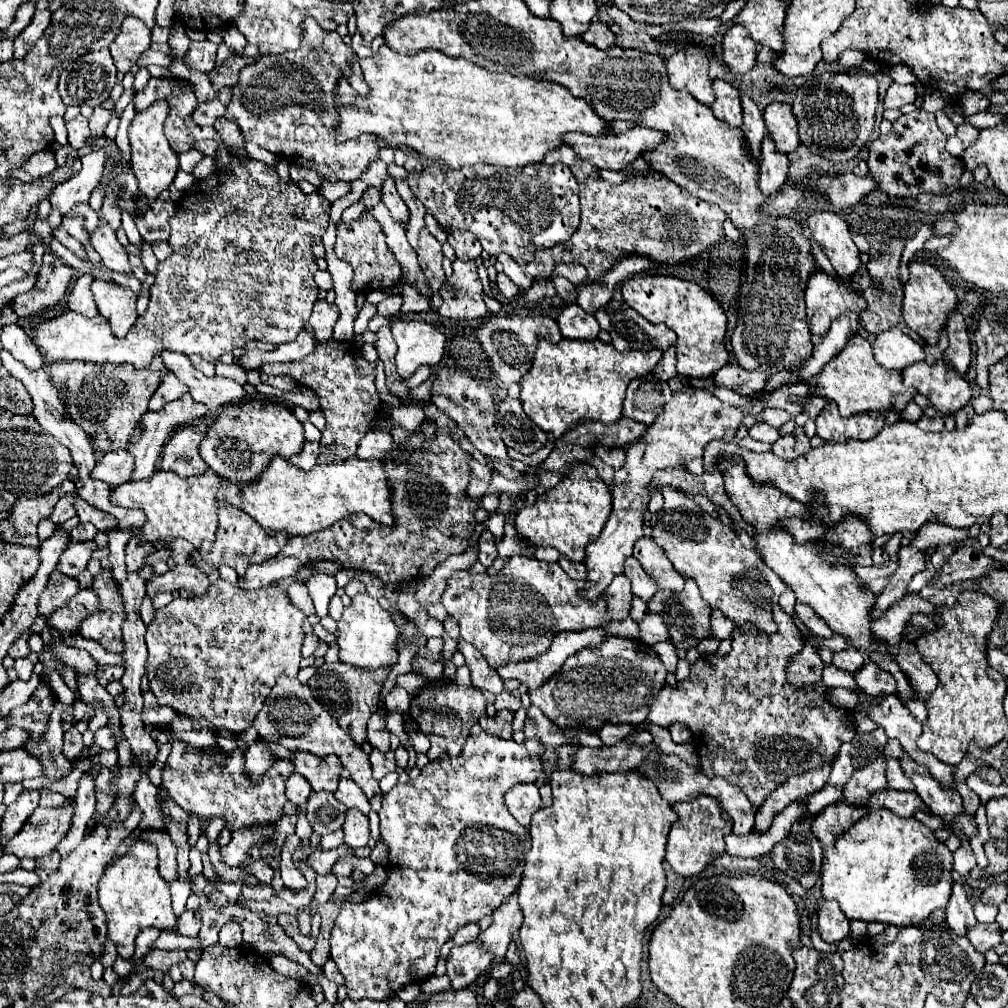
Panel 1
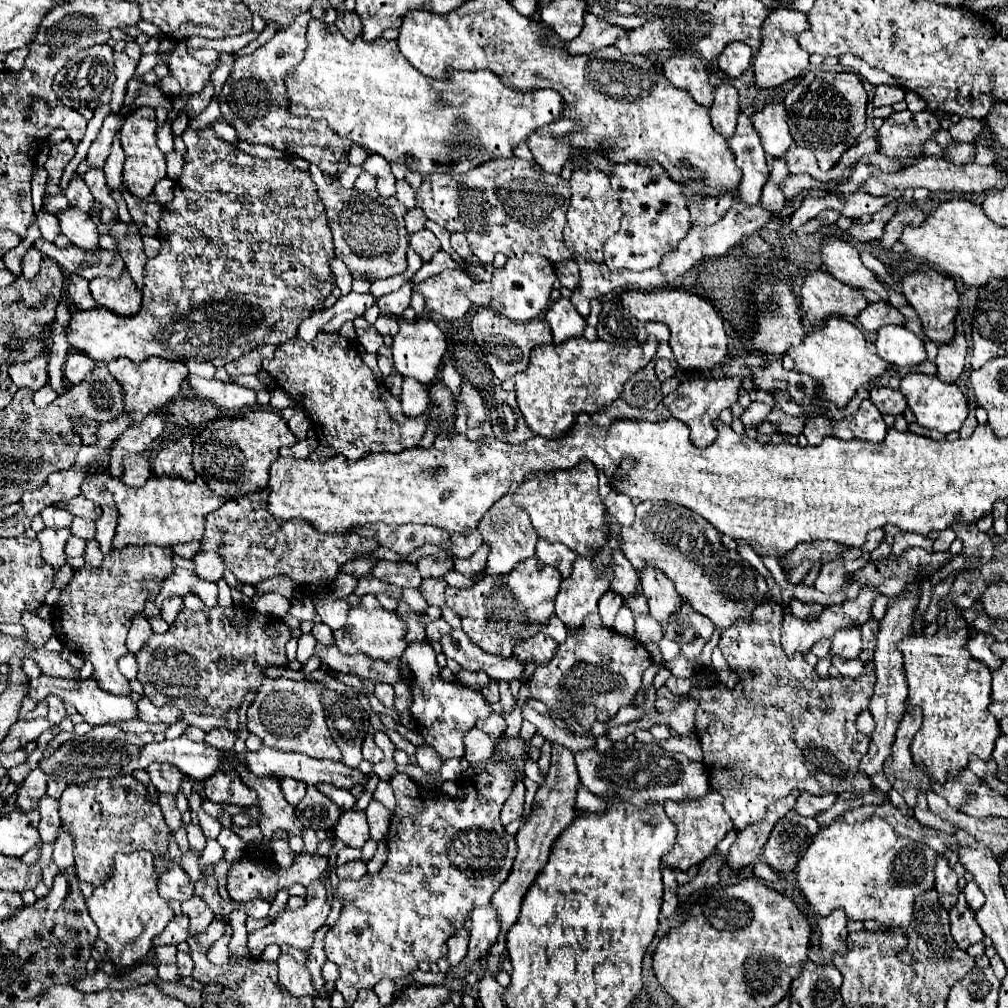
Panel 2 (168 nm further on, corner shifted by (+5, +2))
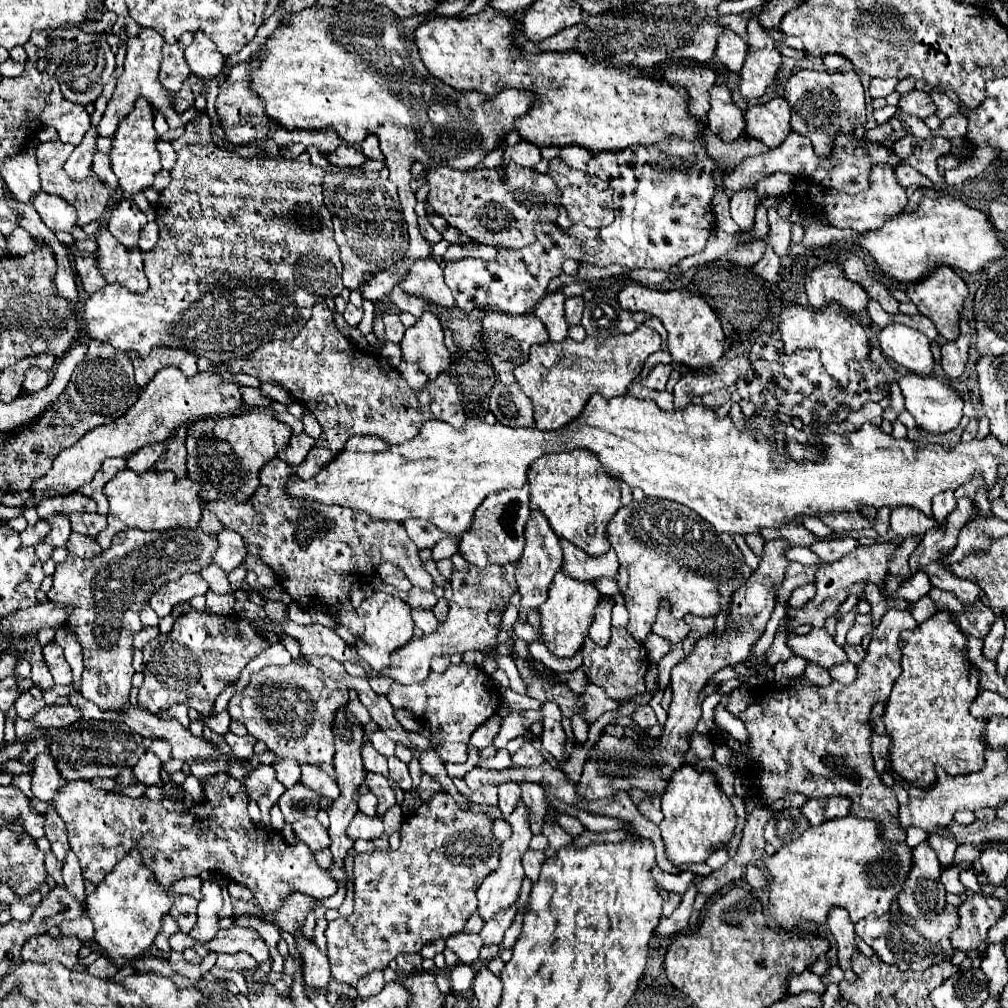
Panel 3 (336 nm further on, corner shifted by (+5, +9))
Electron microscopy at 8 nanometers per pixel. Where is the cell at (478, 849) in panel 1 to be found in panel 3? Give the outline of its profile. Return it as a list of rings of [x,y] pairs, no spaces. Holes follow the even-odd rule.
[[[435,793],[413,815],[407,815],[399,837],[401,847],[397,851],[379,849],[371,855],[355,855],[355,909],[347,919],[335,919],[325,929],[331,977],[339,983],[357,987],[363,975],[385,969],[399,953],[419,953],[425,943],[447,941],[451,935],[461,933],[469,915],[477,911],[477,907],[471,907],[477,885],[499,867],[501,841],[493,835],[493,819],[485,813],[461,809],[449,793]]]

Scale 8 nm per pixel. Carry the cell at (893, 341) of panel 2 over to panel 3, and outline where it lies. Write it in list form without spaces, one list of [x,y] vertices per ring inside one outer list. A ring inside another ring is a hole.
[[[889,323],[879,333],[879,345],[887,357],[911,373],[931,375],[933,355],[929,339],[921,331],[901,323]]]

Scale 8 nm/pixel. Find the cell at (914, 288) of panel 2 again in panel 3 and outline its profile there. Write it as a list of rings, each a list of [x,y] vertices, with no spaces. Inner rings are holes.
[[[951,267],[937,269],[927,279],[913,283],[907,289],[907,295],[917,305],[919,313],[923,313],[925,317],[929,317],[935,323],[941,337],[945,337],[947,341],[957,339],[957,335],[959,335],[959,311],[963,307],[963,299],[967,297],[967,285]]]

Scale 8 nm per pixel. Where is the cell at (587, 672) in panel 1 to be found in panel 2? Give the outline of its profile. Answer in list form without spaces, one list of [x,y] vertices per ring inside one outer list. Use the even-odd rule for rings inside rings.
[[[599,614],[587,616],[583,628],[565,642],[557,644],[553,658],[547,664],[539,664],[531,676],[531,694],[551,710],[569,710],[573,704],[593,704],[597,708],[597,720],[607,722],[619,708],[629,706],[641,688],[643,672],[653,664],[651,654],[637,638],[621,636],[607,630],[599,622]]]

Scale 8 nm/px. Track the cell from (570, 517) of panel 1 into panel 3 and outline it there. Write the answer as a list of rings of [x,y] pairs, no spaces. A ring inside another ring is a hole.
[[[573,449],[539,457],[527,473],[531,487],[529,507],[539,509],[561,539],[571,541],[589,555],[603,555],[609,551],[611,543],[607,539],[607,525],[621,507],[619,483],[603,471],[599,459],[591,455],[591,451]]]

